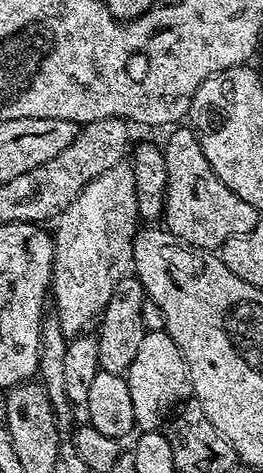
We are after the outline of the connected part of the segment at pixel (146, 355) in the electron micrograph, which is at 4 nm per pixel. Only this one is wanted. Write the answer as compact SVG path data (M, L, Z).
M147 332L144 342L136 349L136 358L125 372L128 390L132 393L134 423L142 432L157 432L168 417L191 395L190 375L184 358L168 333Z

